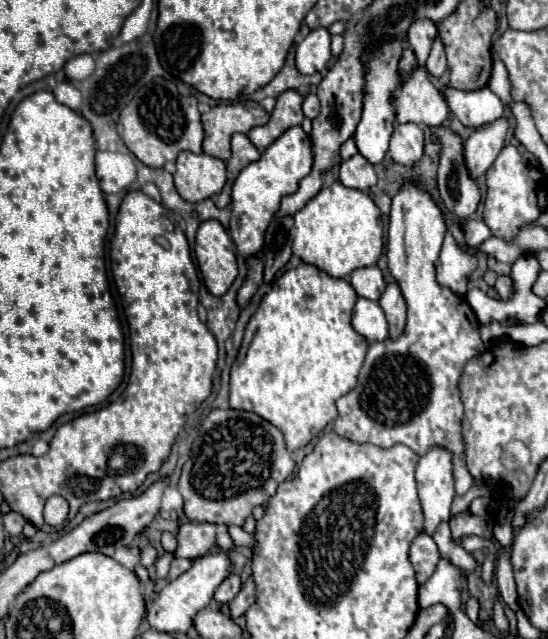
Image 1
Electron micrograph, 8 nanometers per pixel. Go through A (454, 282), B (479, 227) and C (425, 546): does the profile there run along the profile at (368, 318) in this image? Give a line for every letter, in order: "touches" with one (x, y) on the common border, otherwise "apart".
A: apart
B: apart
C: apart

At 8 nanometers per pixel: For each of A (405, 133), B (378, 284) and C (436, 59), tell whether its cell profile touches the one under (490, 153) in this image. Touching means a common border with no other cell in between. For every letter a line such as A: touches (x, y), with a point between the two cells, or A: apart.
A: apart
B: apart
C: apart

